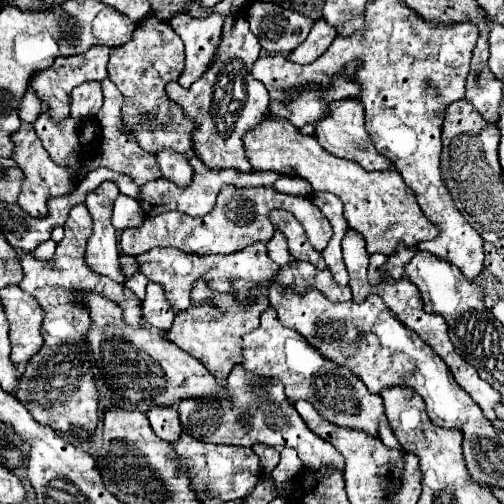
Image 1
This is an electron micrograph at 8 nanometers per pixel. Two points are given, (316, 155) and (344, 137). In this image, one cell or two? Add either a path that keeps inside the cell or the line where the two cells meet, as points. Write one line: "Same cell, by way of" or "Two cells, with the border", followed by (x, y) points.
Two cells, with the border (314, 135), (318, 138), (324, 150), (340, 158), (353, 160), (368, 172), (394, 168)

